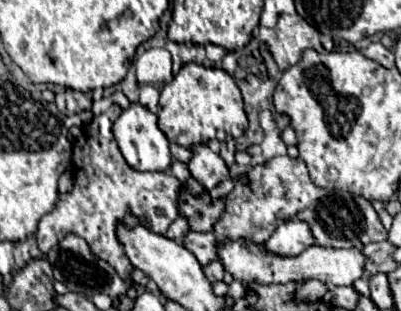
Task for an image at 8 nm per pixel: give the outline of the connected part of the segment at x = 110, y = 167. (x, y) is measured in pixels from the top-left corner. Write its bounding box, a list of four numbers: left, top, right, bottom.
[37,103,183,283]

